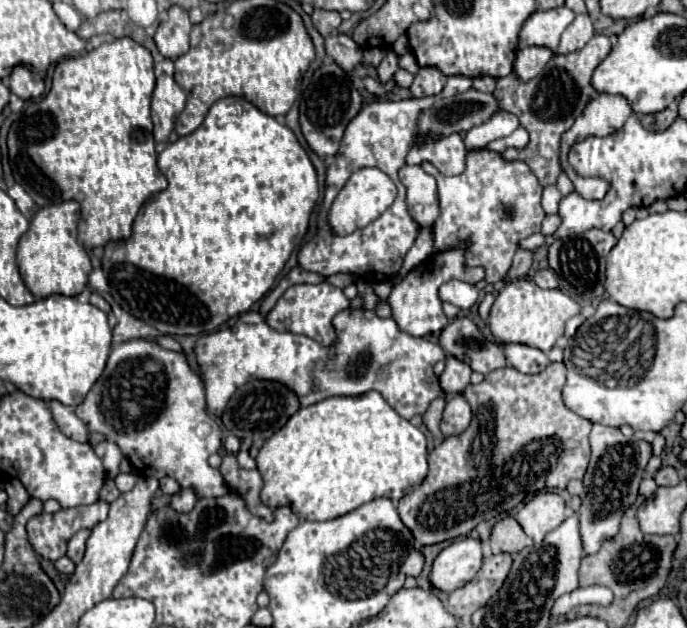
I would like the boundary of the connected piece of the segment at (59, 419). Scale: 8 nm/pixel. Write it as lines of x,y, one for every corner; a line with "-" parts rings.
50,401
50,409
52,409
56,425
60,427
60,431
66,437
70,437
74,441
80,441
80,443
88,443
88,429
86,429
86,425
66,405
62,405
58,401

